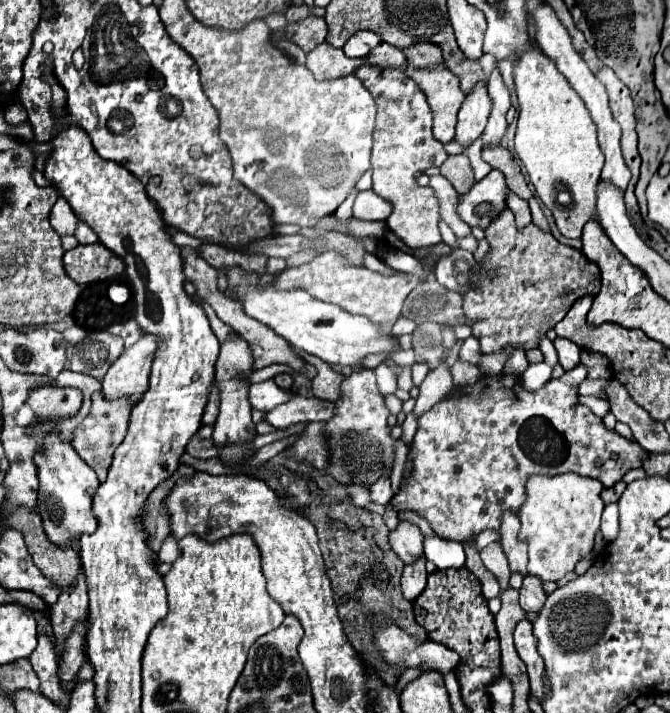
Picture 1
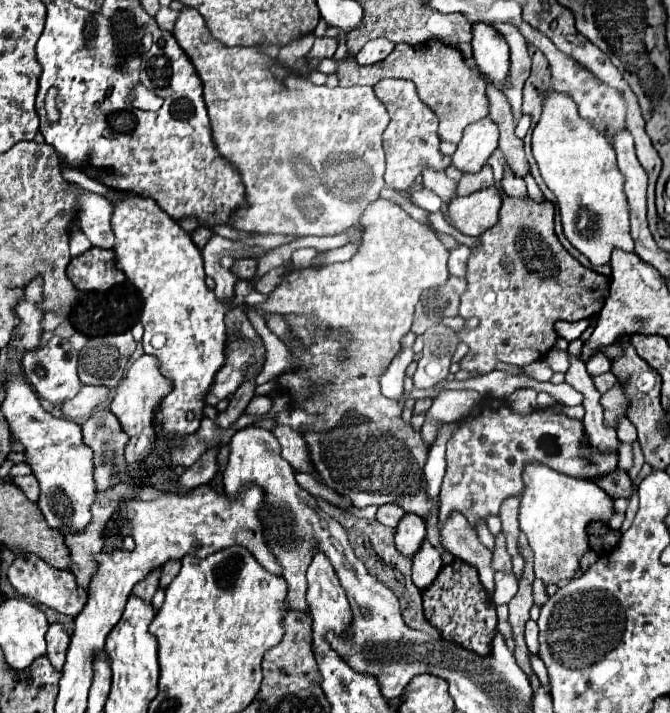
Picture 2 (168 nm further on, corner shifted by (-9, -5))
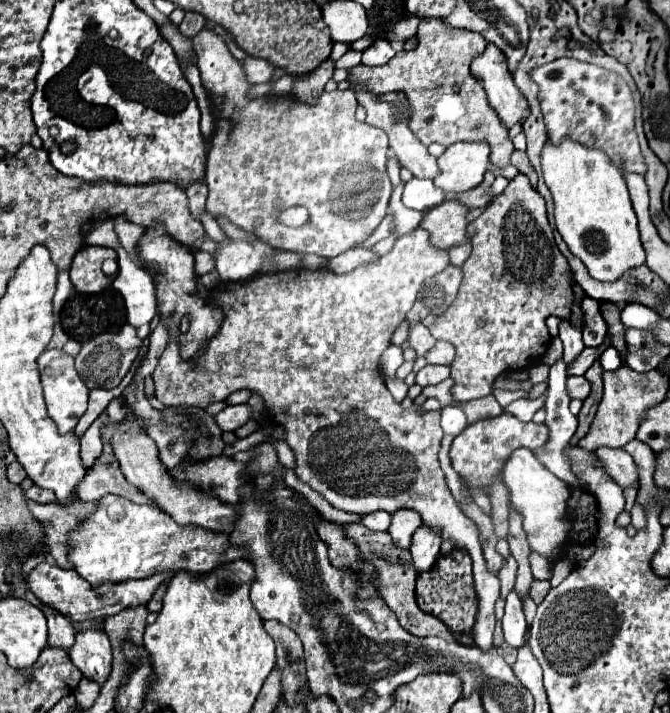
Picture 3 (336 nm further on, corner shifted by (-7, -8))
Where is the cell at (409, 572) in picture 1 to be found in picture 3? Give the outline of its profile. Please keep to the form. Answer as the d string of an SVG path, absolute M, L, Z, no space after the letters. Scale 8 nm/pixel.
M421 525L417 533L413 533L413 543L409 547L413 555L413 563L417 573L429 571L439 557L441 547L441 529L429 529L427 525Z

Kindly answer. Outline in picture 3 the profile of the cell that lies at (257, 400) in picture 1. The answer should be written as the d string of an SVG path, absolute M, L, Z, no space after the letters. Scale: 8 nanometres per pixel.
M227 405L215 415L215 421L221 431L235 431L249 421L249 405Z

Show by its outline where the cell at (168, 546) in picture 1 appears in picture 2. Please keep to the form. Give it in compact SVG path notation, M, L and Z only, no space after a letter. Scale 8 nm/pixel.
M181 560L167 562L167 564L163 566L163 570L161 570L161 582L159 582L159 586L169 586L171 580L177 576L179 568L181 568Z

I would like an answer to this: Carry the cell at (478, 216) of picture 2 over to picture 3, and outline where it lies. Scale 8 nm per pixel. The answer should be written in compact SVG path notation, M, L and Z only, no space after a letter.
M443 201L441 205L423 213L421 229L429 231L431 245L437 249L451 249L469 241L467 237L469 209L459 201Z

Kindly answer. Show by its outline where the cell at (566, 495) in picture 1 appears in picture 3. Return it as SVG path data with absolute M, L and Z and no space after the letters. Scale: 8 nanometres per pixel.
M517 449L511 453L501 469L501 479L509 489L509 501L513 509L523 517L523 529L529 535L531 549L541 553L549 561L559 559L557 553L561 551L561 545L565 543L571 529L571 521L565 517L567 499L571 495L567 483L557 479L547 467L543 467L529 449Z

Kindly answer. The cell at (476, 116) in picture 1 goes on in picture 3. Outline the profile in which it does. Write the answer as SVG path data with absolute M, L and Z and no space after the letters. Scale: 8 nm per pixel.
M453 143L437 159L439 175L435 177L435 187L441 189L451 199L477 187L489 167L489 145L487 143Z

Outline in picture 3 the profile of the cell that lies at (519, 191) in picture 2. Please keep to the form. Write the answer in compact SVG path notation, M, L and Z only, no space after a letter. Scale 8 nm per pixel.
M423 17L417 31L419 45L413 51L399 51L381 67L357 65L349 71L351 87L363 85L371 93L403 91L409 99L409 127L423 145L441 143L445 147L457 141L485 141L491 147L491 163L507 165L513 153L509 129L491 109L485 89L471 75L471 61L485 51L487 41L467 29L453 29L443 19Z

